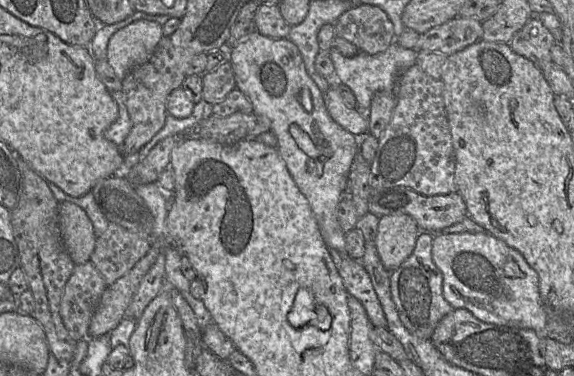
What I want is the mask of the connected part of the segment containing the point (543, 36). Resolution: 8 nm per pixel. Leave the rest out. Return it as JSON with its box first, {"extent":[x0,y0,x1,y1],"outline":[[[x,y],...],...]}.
{"extent":[509,17,557,71],"outline":[[[533,17],[517,32],[509,42],[511,49],[520,56],[533,62],[541,71],[553,63],[551,48],[557,43],[553,34]]]}

